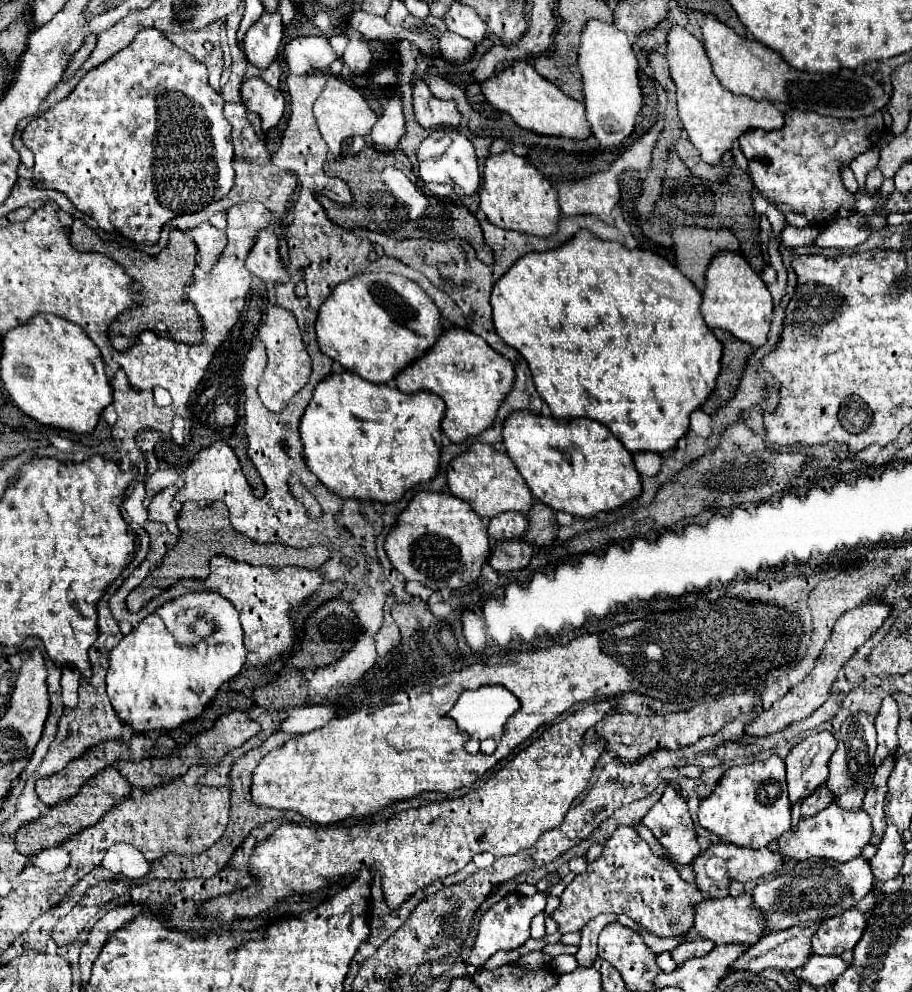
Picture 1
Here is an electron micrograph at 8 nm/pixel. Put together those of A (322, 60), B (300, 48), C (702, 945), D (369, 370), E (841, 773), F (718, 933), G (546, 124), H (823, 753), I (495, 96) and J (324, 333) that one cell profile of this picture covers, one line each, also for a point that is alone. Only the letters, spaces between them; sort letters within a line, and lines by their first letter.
A B
C
D J
E
F
G I
H

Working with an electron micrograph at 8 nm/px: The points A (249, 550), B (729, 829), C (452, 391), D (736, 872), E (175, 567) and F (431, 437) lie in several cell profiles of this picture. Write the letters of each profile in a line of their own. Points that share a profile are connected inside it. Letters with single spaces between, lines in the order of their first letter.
A E
B
C
D
F

